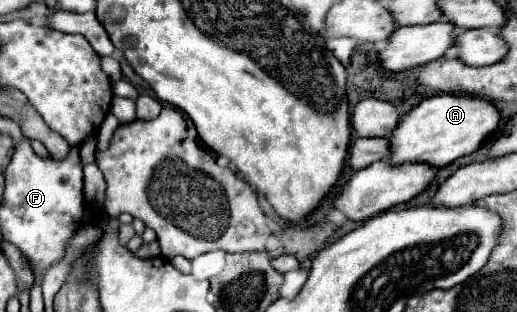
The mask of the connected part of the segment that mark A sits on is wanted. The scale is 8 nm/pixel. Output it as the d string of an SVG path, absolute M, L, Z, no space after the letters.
M433 95L413 107L395 127L391 135L391 159L389 163L429 163L433 167L445 167L463 155L475 153L481 143L497 129L501 121L499 109L483 99L469 95Z

